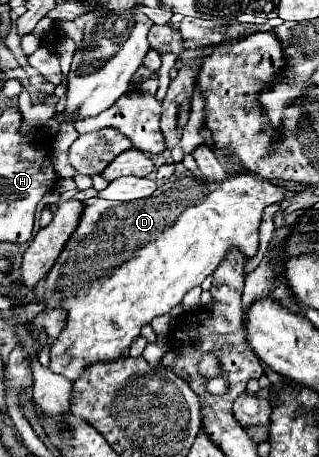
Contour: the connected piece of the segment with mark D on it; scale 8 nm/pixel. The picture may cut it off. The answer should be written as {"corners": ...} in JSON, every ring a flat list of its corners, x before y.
{"corners":[[230,159,226,163,226,183,212,185,208,181,182,177,164,181,152,197,142,201,84,201,80,223,46,277,46,309,66,309,66,327,50,347,50,371,60,373,74,383,90,365,120,359,132,341,140,337,140,329,154,317,166,315,180,305,182,297,218,267,228,249,238,247,246,257,256,253,262,211,284,199,282,187,260,177,238,175,236,171,242,171,242,167]]}

